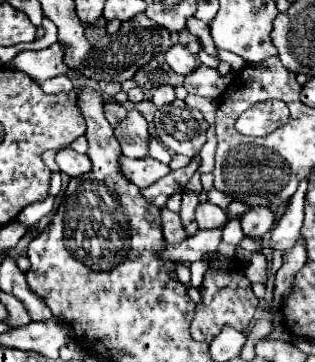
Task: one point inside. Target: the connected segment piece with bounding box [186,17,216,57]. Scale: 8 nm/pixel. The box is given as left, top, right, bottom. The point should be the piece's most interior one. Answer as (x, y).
(199, 29)

